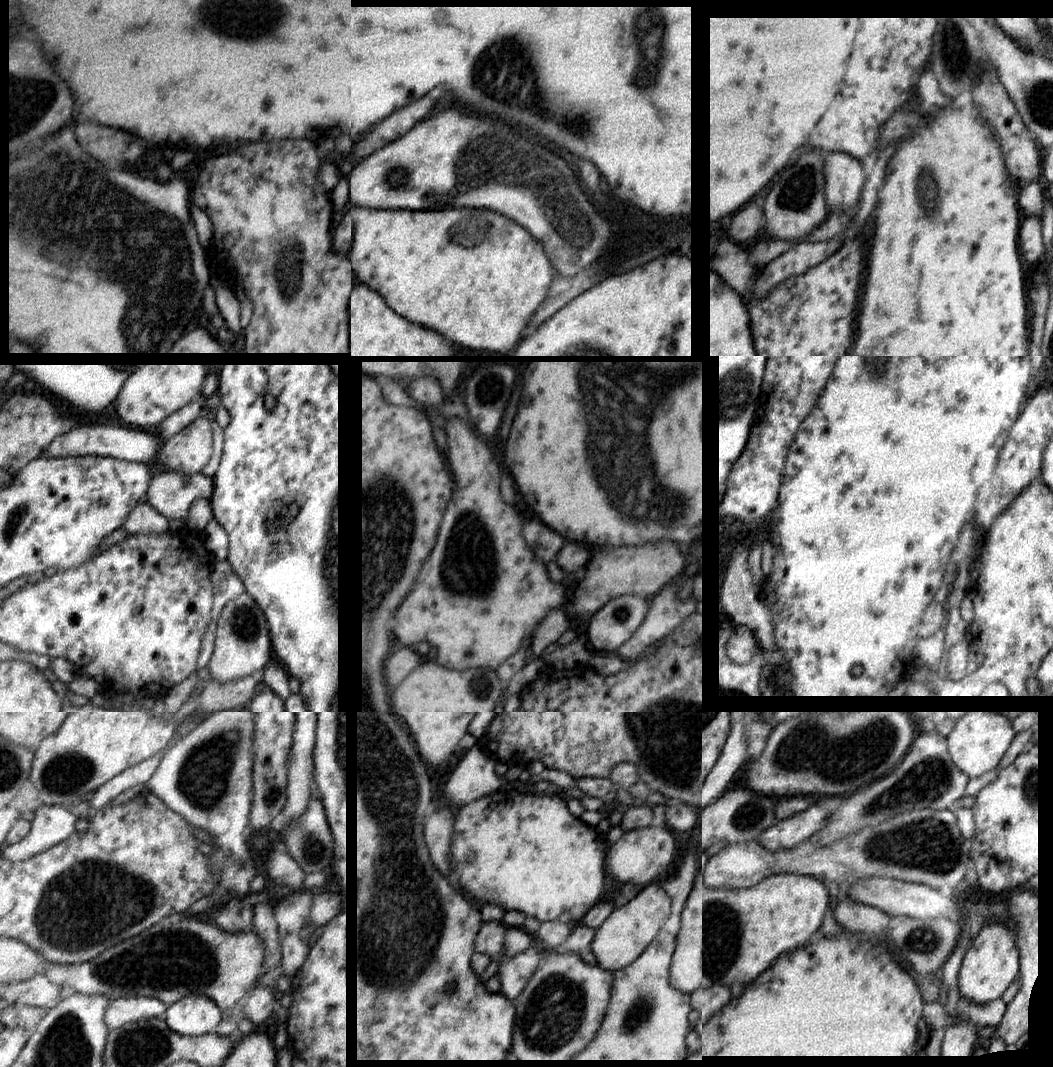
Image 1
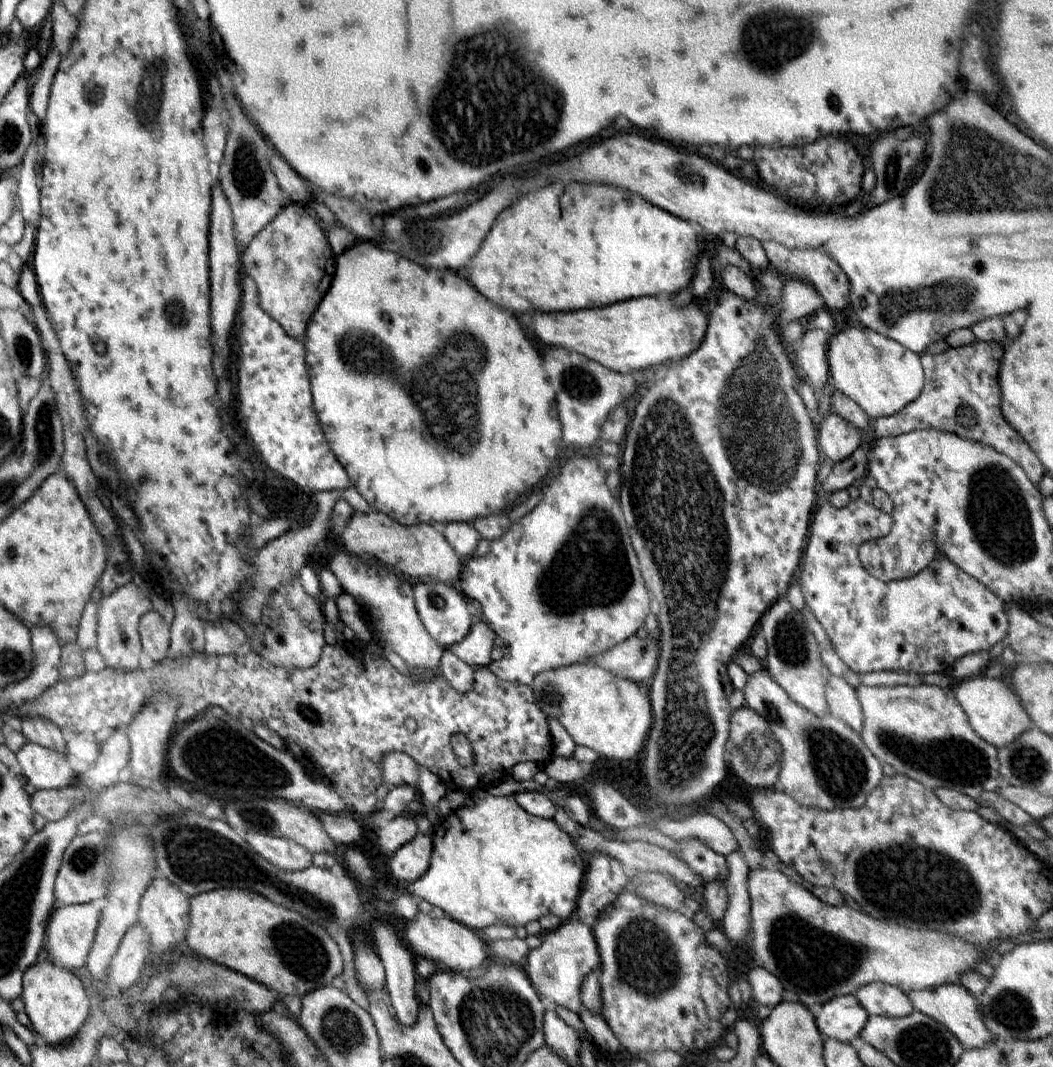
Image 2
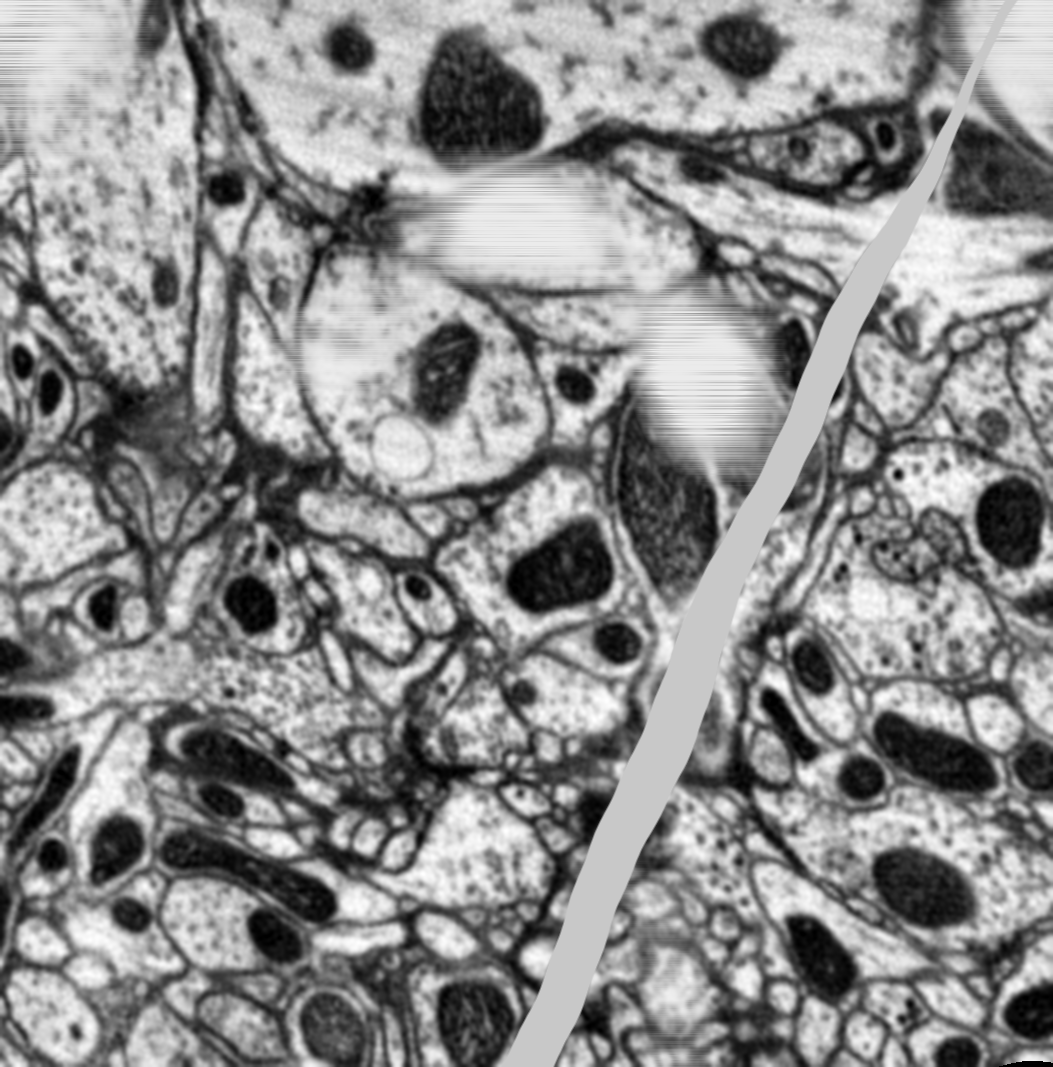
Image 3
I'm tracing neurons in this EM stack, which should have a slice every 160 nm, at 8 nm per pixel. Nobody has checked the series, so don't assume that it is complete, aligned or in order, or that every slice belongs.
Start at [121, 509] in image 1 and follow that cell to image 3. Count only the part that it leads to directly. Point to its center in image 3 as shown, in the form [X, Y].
[1011, 548]

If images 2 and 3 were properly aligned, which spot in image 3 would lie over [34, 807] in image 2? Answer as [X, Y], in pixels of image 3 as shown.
[12, 797]

